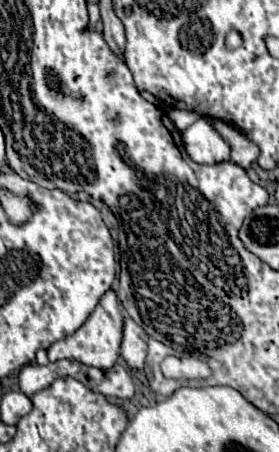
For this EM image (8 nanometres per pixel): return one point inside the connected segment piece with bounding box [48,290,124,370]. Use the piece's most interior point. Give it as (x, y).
(96, 343)

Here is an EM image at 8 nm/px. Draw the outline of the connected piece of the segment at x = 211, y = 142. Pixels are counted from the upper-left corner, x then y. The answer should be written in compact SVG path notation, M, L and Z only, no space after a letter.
M198 118L182 132L188 156L198 164L218 164L230 160L230 146L204 118Z

